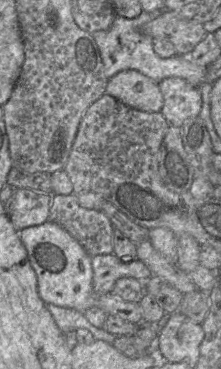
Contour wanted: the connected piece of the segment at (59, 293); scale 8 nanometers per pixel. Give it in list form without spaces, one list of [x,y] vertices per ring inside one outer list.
[[[47,221],[38,226],[27,227],[19,234],[37,278],[38,294],[45,304],[70,308],[82,313],[89,308],[98,307],[108,315],[118,316],[134,324],[143,321],[139,303],[126,302],[109,293],[99,294],[94,291],[92,257],[65,229]]]

